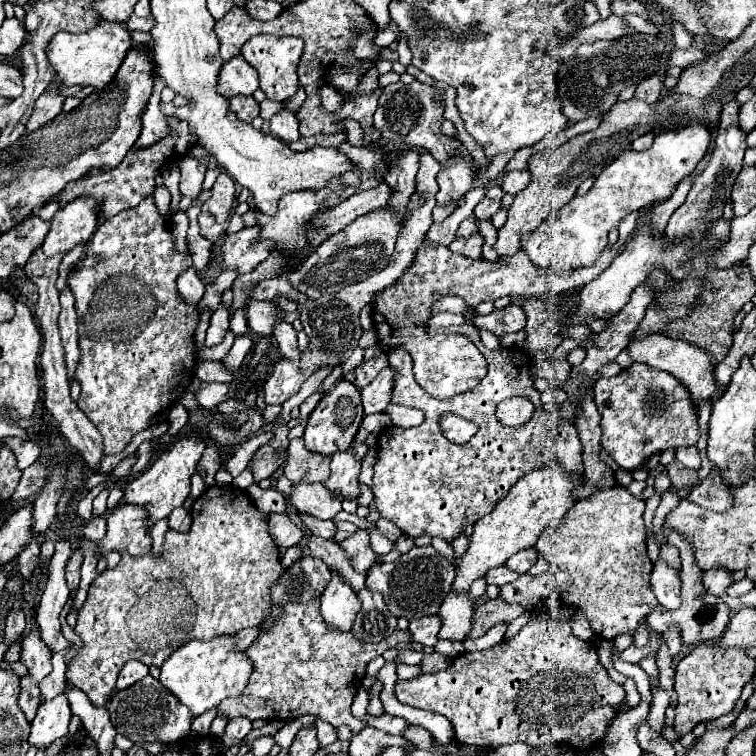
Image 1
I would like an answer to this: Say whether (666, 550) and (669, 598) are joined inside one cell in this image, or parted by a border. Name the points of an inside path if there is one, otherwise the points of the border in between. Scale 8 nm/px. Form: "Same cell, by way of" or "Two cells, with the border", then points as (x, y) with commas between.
Two cells, with the border (659, 559), (662, 559), (664, 562), (667, 562), (670, 566), (672, 566), (672, 568), (680, 569)

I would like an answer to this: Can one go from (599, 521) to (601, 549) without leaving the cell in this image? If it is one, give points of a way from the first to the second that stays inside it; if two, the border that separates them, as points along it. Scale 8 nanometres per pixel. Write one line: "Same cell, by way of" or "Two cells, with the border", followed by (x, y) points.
Same cell, by way of (606, 534)

